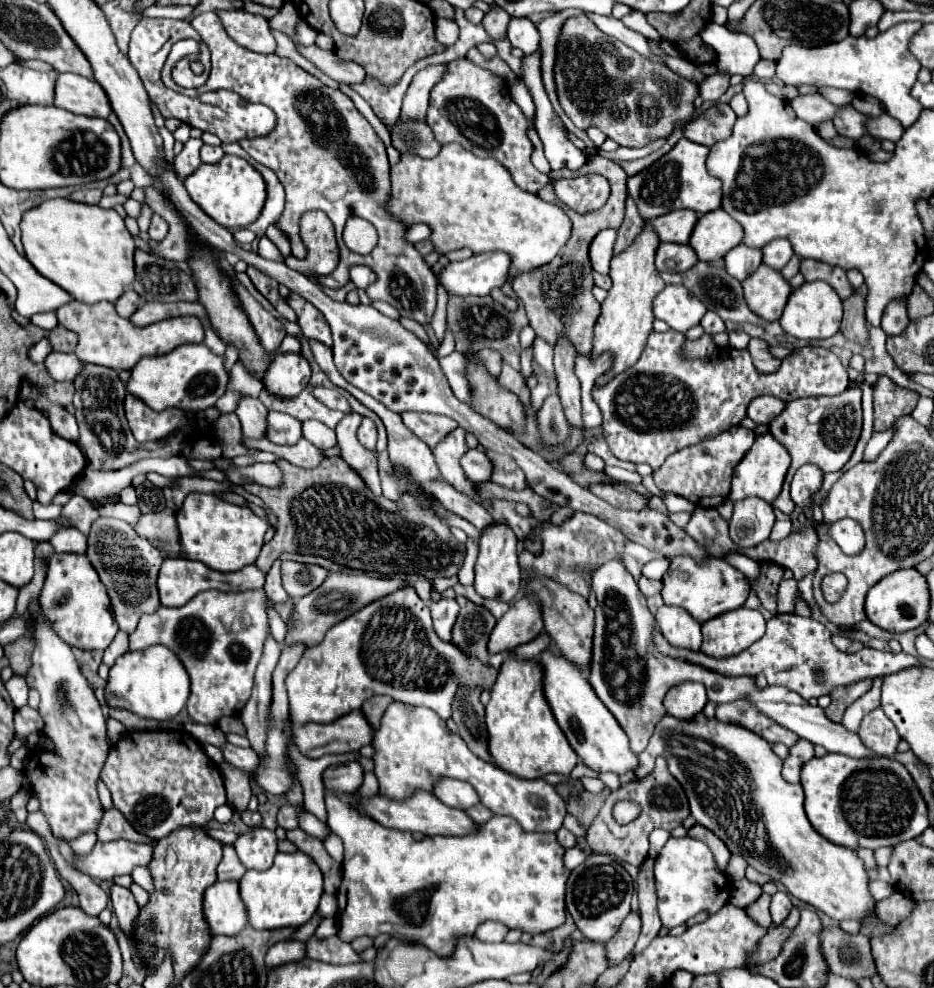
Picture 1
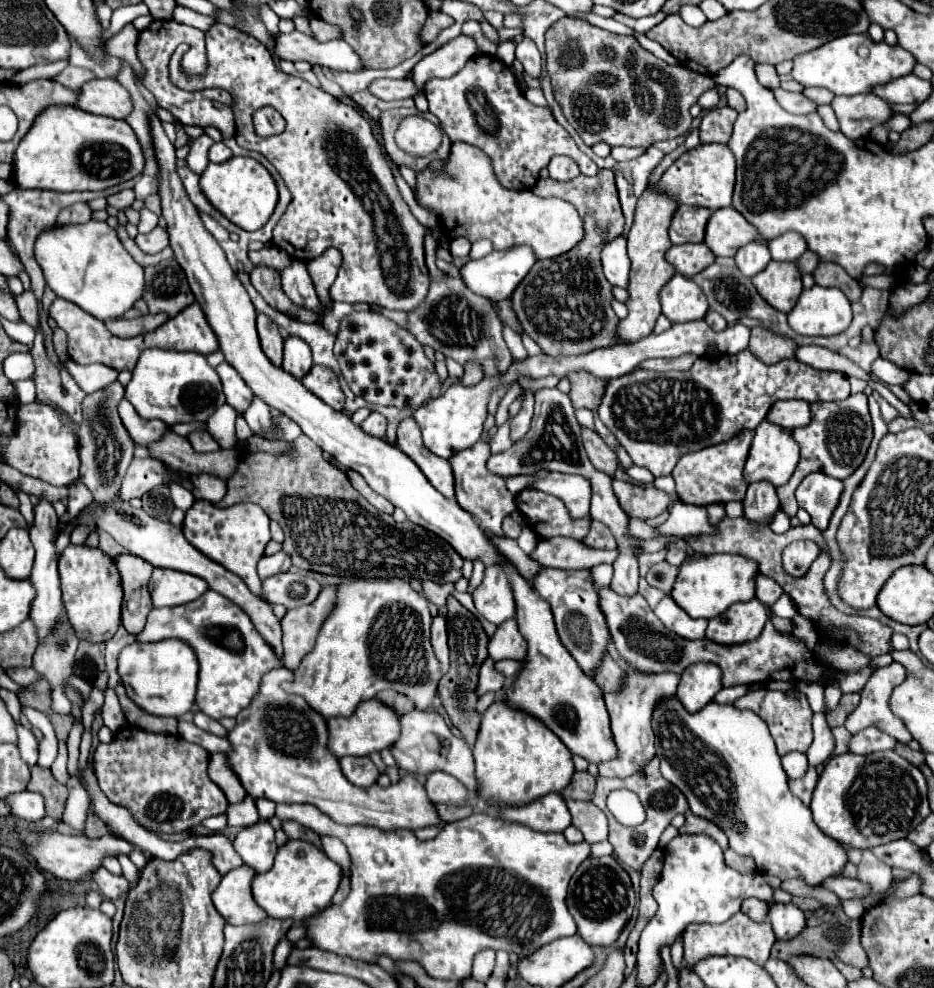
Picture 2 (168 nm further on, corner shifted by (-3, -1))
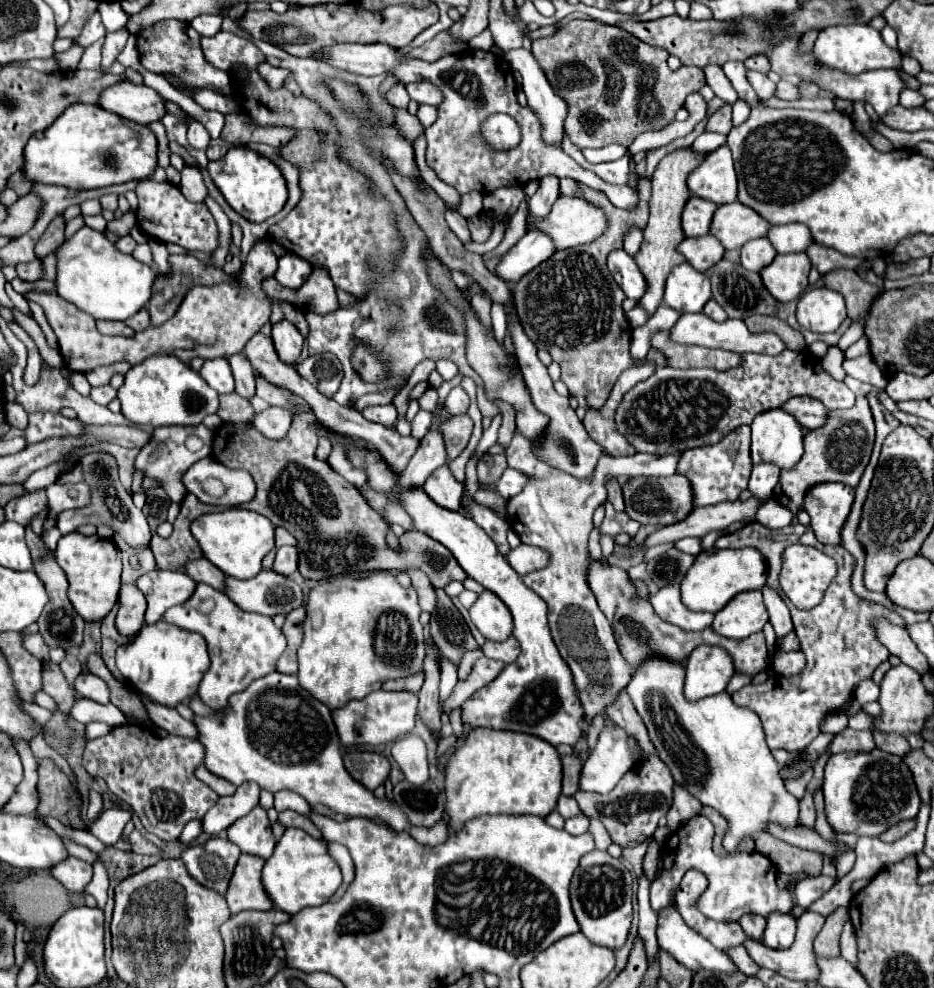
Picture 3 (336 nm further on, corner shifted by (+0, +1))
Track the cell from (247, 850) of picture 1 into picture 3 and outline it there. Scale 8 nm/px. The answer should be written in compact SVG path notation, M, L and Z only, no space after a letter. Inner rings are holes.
M255 808L227 830L229 840L239 846L241 852L253 854L259 858L269 858L275 848L275 838L271 832L271 824L267 820L267 812L263 808Z

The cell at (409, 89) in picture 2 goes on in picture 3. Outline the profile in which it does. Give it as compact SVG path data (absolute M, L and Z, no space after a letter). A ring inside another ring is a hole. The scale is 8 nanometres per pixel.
M419 82L419 84L405 84L407 94L411 96L411 100L419 102L419 104L431 104L437 106L441 102L441 92L439 88L435 88L433 84L427 82Z

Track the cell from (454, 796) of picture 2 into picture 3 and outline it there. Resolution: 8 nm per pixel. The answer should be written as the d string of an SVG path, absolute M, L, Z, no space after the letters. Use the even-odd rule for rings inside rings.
M407 734L405 738L397 740L391 748L391 754L411 784L423 786L429 780L425 744L419 736Z

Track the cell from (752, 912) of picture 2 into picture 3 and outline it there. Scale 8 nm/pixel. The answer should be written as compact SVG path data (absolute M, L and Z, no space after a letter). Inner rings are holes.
M745 914L739 918L739 924L743 926L743 930L753 936L753 938L761 938L763 930L765 930L765 918L757 916L757 914Z

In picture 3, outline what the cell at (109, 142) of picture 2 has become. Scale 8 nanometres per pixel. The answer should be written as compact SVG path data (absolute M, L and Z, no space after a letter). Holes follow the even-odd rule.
M71 104L55 122L31 136L25 146L23 174L31 182L55 184L73 190L93 190L129 180L143 180L157 168L157 138L141 124L99 106Z

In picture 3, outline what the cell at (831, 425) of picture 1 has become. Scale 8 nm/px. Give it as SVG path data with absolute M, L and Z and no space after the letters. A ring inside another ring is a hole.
M859 396L853 408L829 412L823 428L807 432L803 438L805 442L803 458L791 472L781 472L781 478L779 478L779 488L783 496L789 500L787 508L793 512L793 516L797 518L797 514L801 512L803 492L811 488L811 484L843 482L855 488L869 462L873 440L875 440L875 426L873 426L873 416L865 396Z

